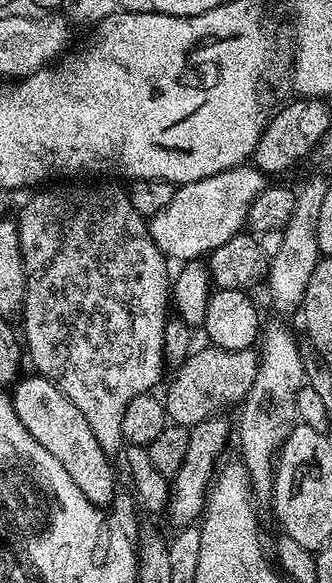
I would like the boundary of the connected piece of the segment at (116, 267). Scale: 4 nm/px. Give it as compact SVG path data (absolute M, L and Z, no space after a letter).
M66 182L61 186L50 186L45 190L38 190L31 195L26 206L16 212L18 229L20 230L20 248L24 254L24 274L26 275L26 336L24 332L24 348L28 353L28 360L34 363L33 371L37 375L48 378L61 392L84 414L88 426L92 426L92 434L96 434L96 442L107 454L121 453L124 448L122 439L122 423L124 410L128 410L128 402L140 394L154 390L158 379L164 371L164 334L168 319L168 309L172 304L172 271L168 258L156 246L150 233L147 217L142 216L132 206L129 191L122 188L118 182L90 182L94 184L78 184L82 182Z

